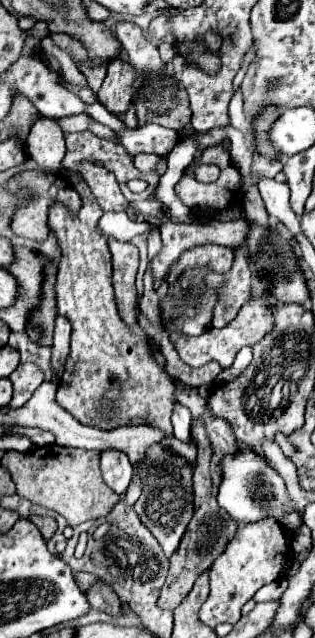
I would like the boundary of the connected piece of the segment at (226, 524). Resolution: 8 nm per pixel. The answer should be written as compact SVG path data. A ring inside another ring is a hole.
M205 411L205 415L201 419L192 421L192 436L198 445L197 465L195 465L195 473L193 473L195 513L189 521L189 527L183 535L177 551L171 555L169 575L167 575L167 581L165 581L161 597L159 597L159 605L163 609L175 609L181 603L181 599L187 597L187 593L193 589L199 575L209 571L213 561L223 553L229 539L233 539L235 531L237 531L237 521L231 519L231 515L227 515L227 511L223 511L217 505L217 493L219 493L219 485L221 485L220 465L223 463L223 457L235 455L239 451L239 443L231 431L231 425L227 425L227 421L223 421L223 419L215 419L209 411Z

